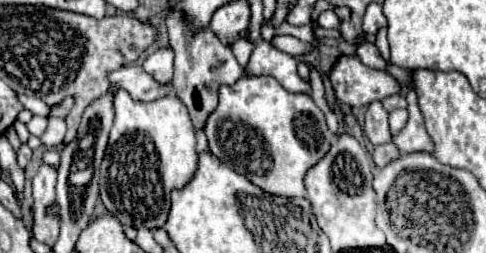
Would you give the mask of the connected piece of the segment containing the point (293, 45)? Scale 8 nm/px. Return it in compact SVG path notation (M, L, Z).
M284 35L284 37L274 37L272 43L284 51L284 53L290 53L290 55L304 55L304 53L310 53L316 45L318 45L318 39L314 43L302 43L298 41L296 37L290 37L290 35Z

